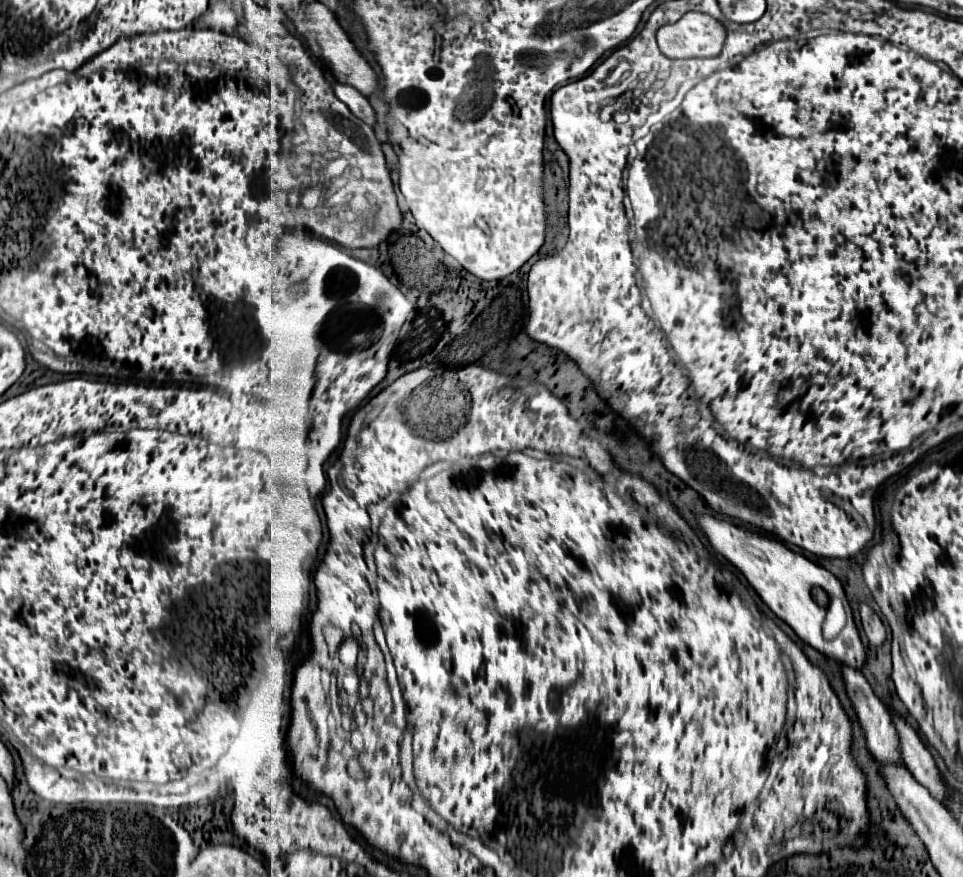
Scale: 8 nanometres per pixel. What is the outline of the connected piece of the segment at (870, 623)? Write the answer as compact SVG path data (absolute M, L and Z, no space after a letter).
M860 605L860 617L862 617L862 627L872 645L882 645L886 639L886 625L880 619L878 613L870 605Z

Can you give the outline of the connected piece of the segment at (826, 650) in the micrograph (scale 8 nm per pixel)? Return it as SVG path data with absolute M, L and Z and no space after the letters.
M700 515L698 523L700 523L700 529L708 535L716 553L724 555L734 567L738 567L746 575L746 579L758 591L758 595L764 599L764 603L782 621L786 621L802 641L806 641L808 645L812 645L814 649L824 653L826 657L836 659L842 665L854 667L856 671L860 671L864 667L866 647L860 639L860 633L858 633L854 621L848 621L848 625L832 641L824 639L824 635L822 635L822 623L826 617L826 609L818 607L816 601L812 599L812 587L820 585L830 597L840 597L840 599L844 599L844 603L848 603L846 591L844 591L844 587L836 575L832 575L824 567L812 563L804 555L790 551L782 543L768 539L768 537L762 537L762 535L756 535L756 533L752 533L740 525L720 521L720 519L710 517L710 515Z

